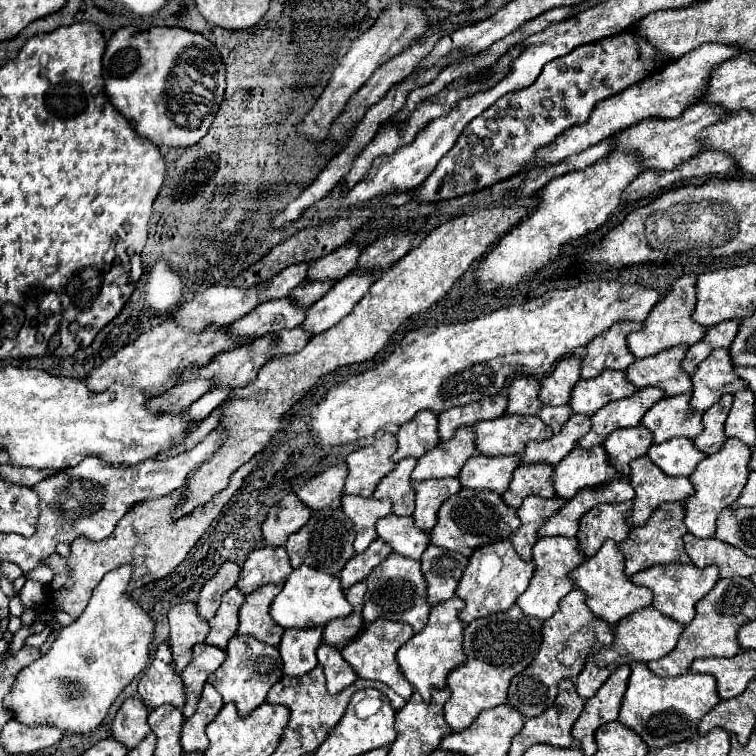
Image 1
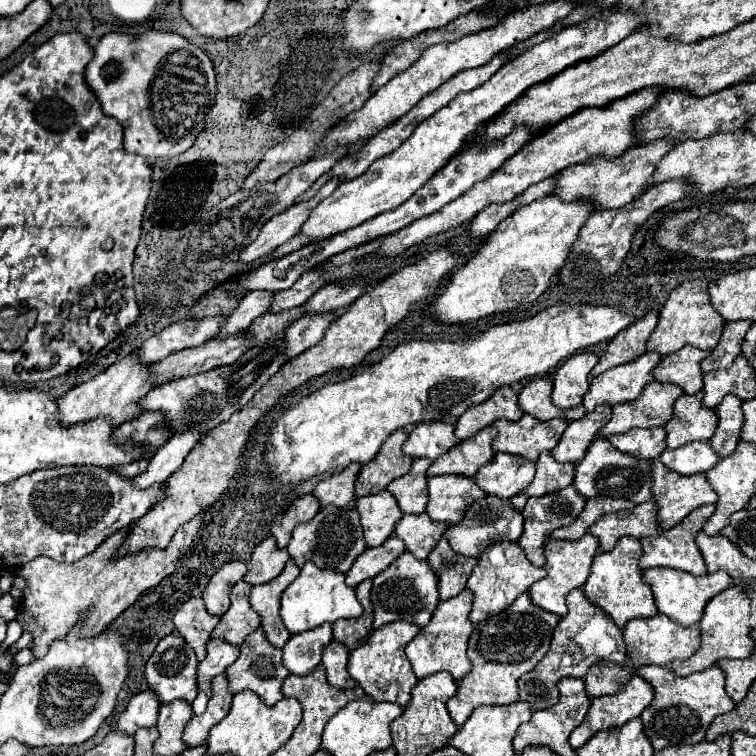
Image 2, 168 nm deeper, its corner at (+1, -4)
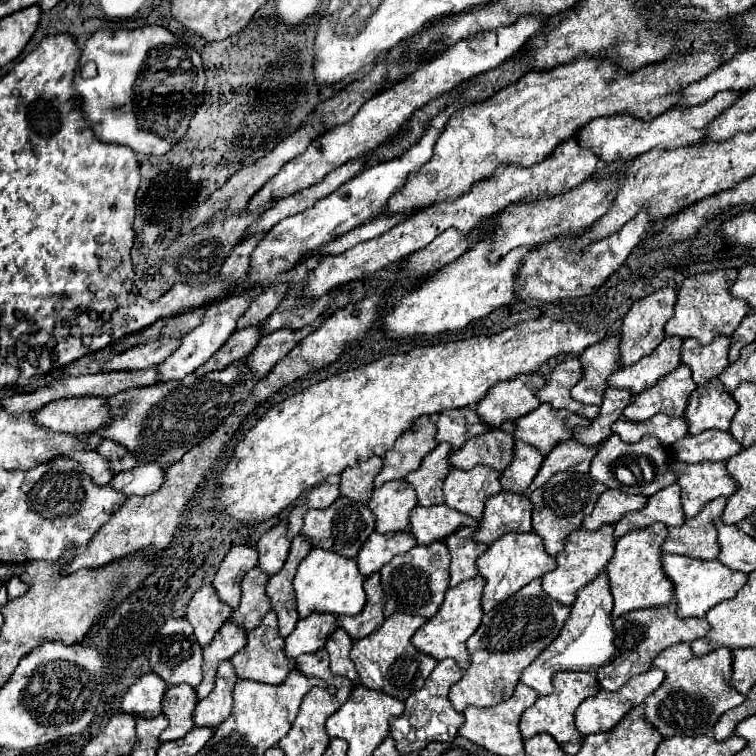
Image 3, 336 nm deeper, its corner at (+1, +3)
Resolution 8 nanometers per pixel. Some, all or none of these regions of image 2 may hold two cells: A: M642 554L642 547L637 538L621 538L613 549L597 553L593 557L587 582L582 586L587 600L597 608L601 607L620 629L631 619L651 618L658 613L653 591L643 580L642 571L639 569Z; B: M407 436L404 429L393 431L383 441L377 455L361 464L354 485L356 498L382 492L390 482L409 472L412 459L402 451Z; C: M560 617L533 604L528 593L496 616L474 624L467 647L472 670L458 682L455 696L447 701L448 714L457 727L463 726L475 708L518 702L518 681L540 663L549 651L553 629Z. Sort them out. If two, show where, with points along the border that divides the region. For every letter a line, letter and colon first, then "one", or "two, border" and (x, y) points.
A: one
B: one
C: one

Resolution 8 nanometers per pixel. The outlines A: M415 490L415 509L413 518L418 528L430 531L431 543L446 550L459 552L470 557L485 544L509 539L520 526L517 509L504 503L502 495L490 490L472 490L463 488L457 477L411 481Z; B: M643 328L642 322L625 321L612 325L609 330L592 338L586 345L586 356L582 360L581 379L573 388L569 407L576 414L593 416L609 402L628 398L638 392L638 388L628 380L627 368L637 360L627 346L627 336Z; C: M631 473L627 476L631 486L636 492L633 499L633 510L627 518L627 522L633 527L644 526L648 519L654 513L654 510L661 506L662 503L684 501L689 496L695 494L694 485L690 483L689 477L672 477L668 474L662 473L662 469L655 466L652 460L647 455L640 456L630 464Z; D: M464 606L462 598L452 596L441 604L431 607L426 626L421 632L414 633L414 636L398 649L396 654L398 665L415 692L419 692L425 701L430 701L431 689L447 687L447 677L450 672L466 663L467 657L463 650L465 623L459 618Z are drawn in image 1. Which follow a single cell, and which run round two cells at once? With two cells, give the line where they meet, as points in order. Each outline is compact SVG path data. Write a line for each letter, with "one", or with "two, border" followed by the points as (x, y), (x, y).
A: two, border (463, 488), (455, 493), (437, 511), (435, 524), (430, 531)
B: two, border (625, 371), (605, 368), (593, 377), (581, 379)
C: one
D: one

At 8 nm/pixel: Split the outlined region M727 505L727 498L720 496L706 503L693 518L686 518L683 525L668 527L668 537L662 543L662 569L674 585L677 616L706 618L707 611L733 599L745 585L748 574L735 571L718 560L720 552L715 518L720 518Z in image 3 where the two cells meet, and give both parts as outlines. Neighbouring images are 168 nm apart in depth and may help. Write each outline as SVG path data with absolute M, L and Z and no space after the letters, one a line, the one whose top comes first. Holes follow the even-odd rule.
M720 496L706 503L693 518L683 525L668 527L668 537L662 543L662 554L684 555L693 559L718 559L720 552L715 518L720 518L727 498Z
M662 554L662 569L674 585L677 616L682 618L706 618L709 609L718 603L733 599L748 579L748 574L729 569L718 559L693 559L684 555Z

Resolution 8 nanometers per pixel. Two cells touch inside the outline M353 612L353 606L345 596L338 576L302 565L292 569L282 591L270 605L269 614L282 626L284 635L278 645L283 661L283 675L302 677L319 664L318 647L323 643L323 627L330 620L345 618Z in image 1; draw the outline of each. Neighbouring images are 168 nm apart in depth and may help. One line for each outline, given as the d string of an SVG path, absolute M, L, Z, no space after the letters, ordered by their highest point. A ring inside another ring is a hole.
M302 565L292 569L292 574L285 580L282 591L272 601L269 614L283 629L303 629L324 627L328 621L345 618L351 612L353 612L353 606L347 600L338 576Z
M323 627L285 629L278 645L283 661L283 675L302 677L319 664L318 647L322 642Z

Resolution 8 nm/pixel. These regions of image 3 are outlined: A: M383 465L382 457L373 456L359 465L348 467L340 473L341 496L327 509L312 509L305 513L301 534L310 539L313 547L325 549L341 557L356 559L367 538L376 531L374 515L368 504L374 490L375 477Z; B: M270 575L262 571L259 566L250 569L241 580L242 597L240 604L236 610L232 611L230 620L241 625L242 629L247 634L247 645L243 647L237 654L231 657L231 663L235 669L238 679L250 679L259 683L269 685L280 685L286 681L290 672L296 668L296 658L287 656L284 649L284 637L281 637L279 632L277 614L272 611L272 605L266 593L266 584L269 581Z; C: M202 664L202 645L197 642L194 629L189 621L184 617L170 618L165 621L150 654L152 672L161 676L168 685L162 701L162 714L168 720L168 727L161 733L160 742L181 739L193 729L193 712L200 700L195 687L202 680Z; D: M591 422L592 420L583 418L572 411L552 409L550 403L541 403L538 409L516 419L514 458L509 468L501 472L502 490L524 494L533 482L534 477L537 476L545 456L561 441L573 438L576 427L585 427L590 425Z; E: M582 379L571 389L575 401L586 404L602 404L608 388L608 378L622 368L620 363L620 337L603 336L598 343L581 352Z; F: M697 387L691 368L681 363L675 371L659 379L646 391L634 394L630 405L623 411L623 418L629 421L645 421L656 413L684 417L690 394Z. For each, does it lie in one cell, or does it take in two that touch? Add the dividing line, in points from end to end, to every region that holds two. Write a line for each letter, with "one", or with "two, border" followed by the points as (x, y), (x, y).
A: two, border (341, 496), (346, 496), (367, 505)
B: two, border (271, 611), (256, 627), (248, 632)
C: two, border (168, 686), (187, 683), (194, 688)
D: two, border (516, 440), (531, 444), (546, 455)
E: one
F: one

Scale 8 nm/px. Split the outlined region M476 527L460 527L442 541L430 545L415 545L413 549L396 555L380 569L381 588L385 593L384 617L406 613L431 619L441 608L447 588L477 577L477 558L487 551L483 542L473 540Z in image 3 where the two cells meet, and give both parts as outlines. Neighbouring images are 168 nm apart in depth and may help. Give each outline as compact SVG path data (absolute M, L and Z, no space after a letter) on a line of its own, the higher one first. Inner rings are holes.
M460 527L444 540L451 556L450 587L456 587L478 575L477 558L487 551L488 546L473 540L475 530L476 527Z
M435 541L430 545L415 545L413 549L396 555L380 569L381 588L385 593L384 617L406 613L431 619L441 608L447 588L450 588L451 556L447 545Z

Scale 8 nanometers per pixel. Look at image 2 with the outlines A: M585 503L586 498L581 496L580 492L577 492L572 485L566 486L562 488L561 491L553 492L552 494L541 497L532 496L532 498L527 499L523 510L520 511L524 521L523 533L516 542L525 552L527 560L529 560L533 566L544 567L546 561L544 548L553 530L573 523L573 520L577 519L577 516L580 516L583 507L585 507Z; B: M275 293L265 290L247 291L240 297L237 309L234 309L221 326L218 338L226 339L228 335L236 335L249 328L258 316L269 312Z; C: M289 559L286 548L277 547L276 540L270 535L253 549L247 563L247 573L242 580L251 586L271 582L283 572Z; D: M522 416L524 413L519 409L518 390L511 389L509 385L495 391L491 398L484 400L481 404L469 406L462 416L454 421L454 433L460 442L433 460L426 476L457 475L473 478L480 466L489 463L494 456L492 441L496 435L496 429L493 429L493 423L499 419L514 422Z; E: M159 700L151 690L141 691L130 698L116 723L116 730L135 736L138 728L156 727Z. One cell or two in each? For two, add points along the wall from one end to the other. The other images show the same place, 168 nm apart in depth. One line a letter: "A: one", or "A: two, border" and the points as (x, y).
A: one
B: one
C: one
D: two, border (491, 425), (483, 427), (467, 439), (460, 441)
E: one

